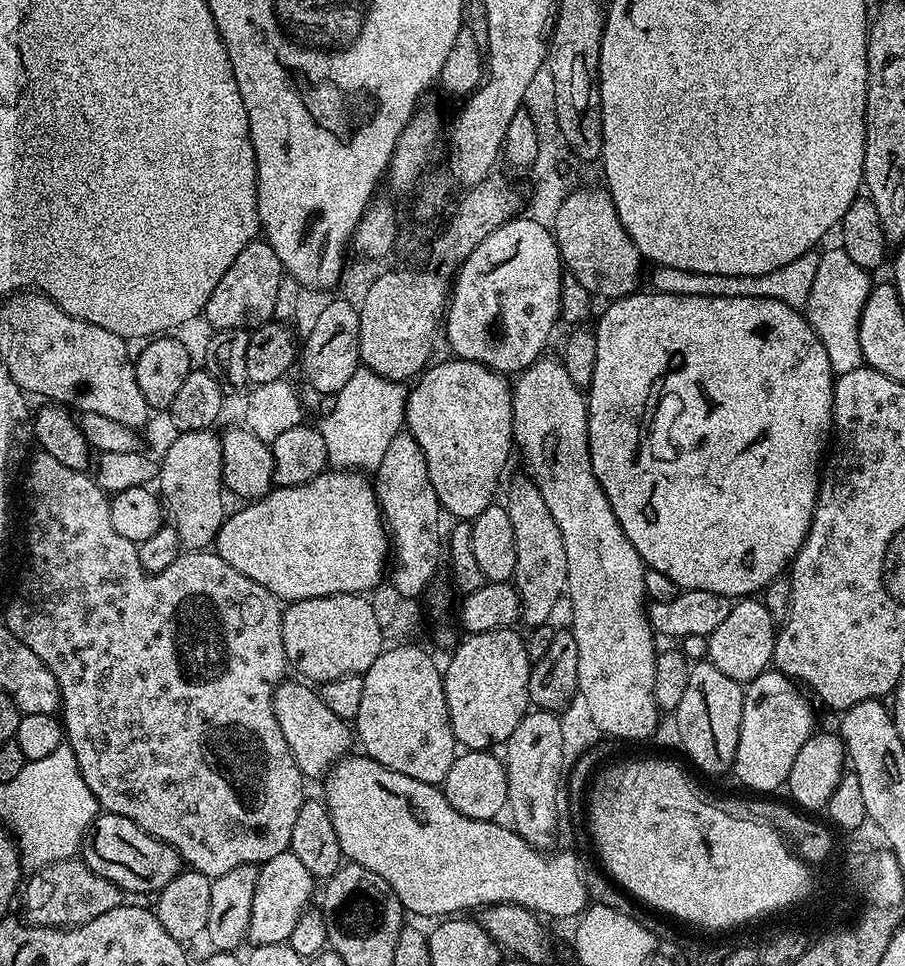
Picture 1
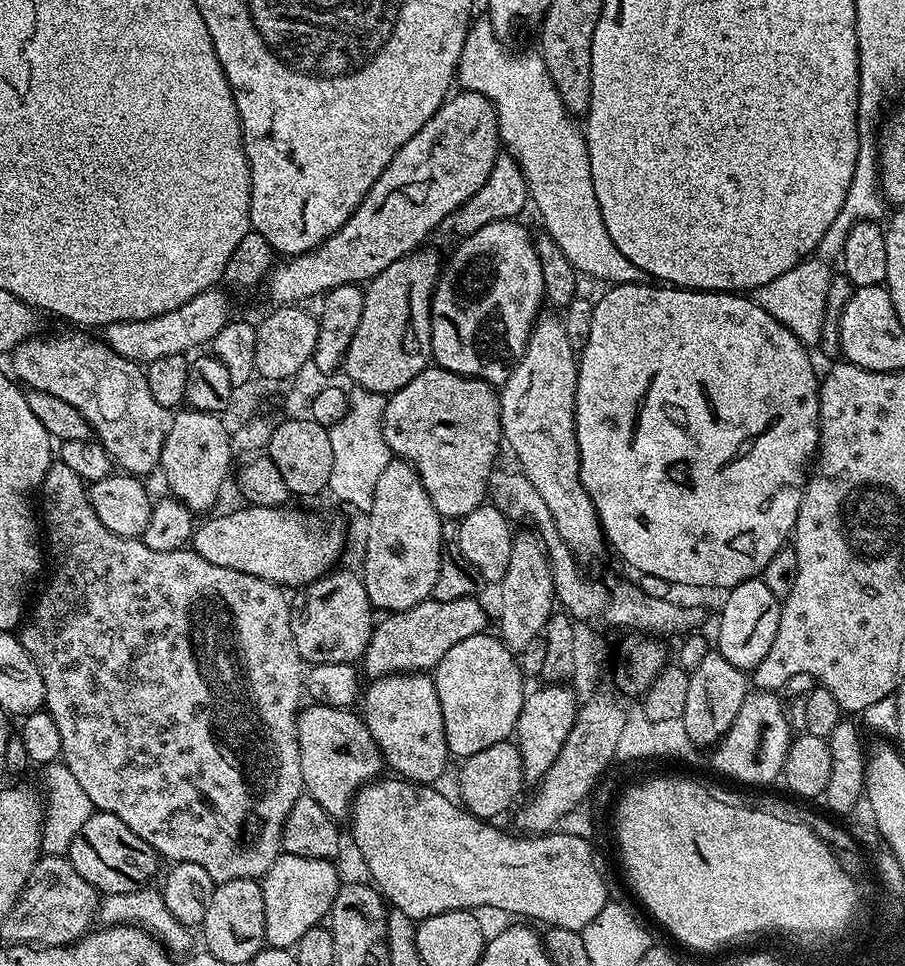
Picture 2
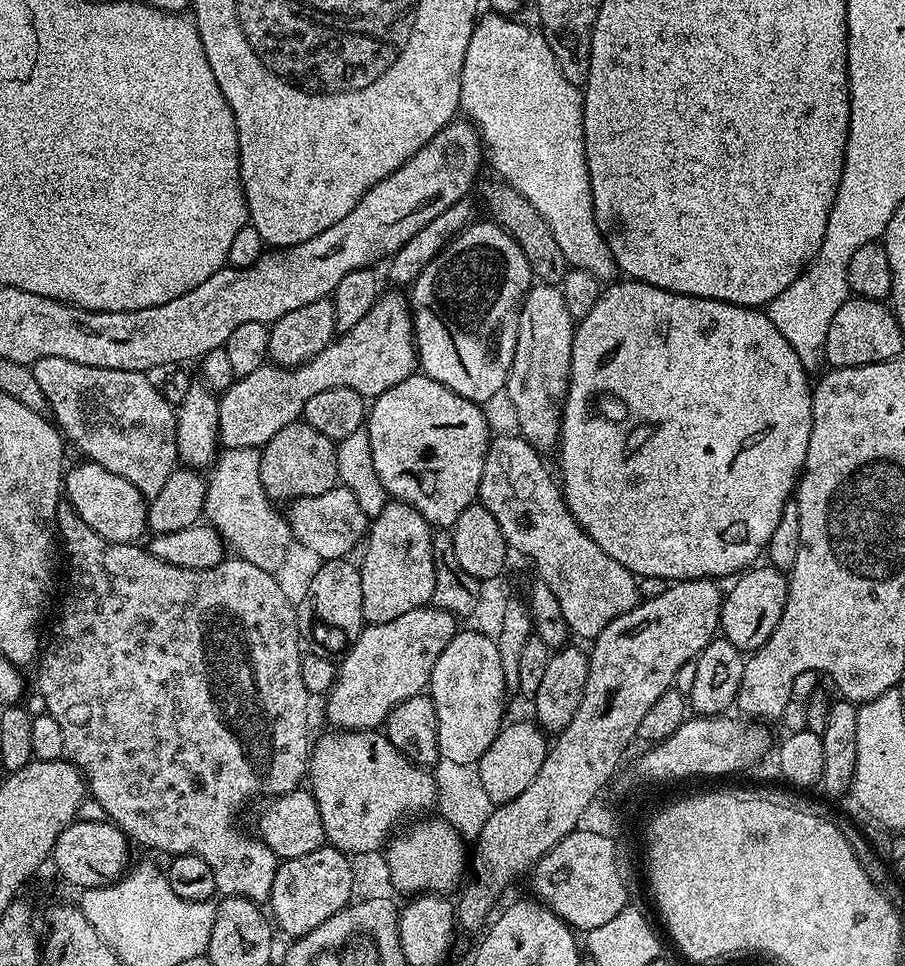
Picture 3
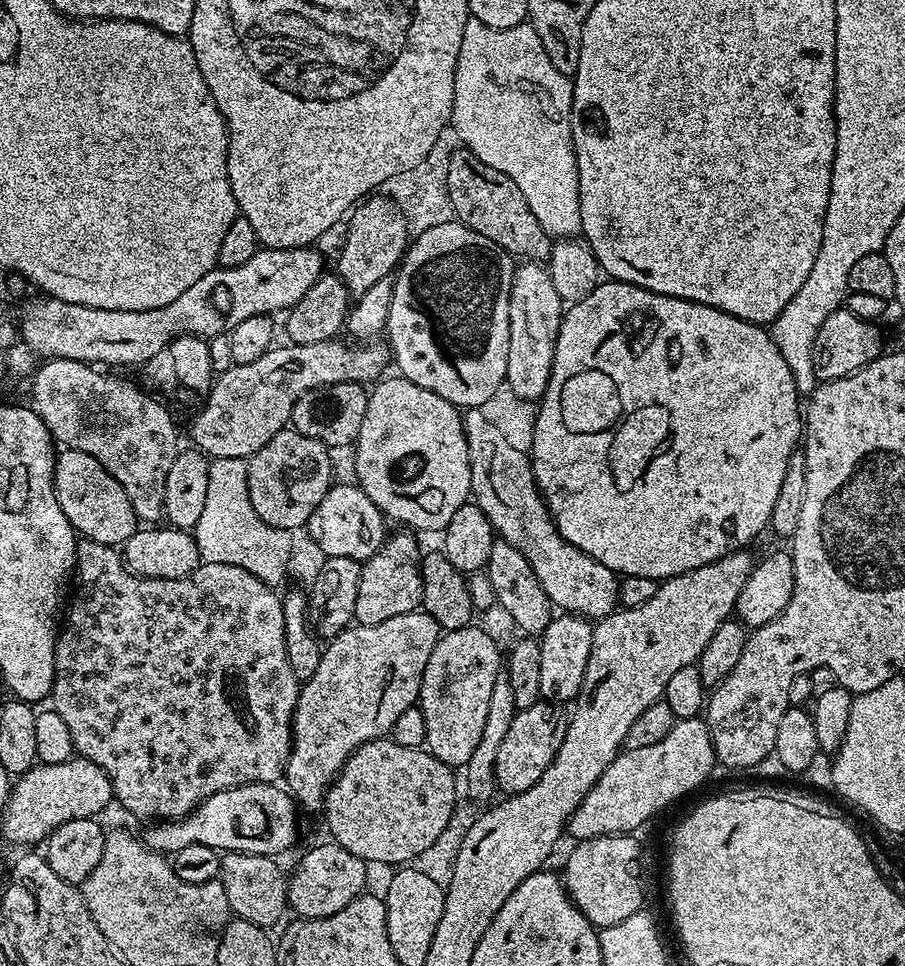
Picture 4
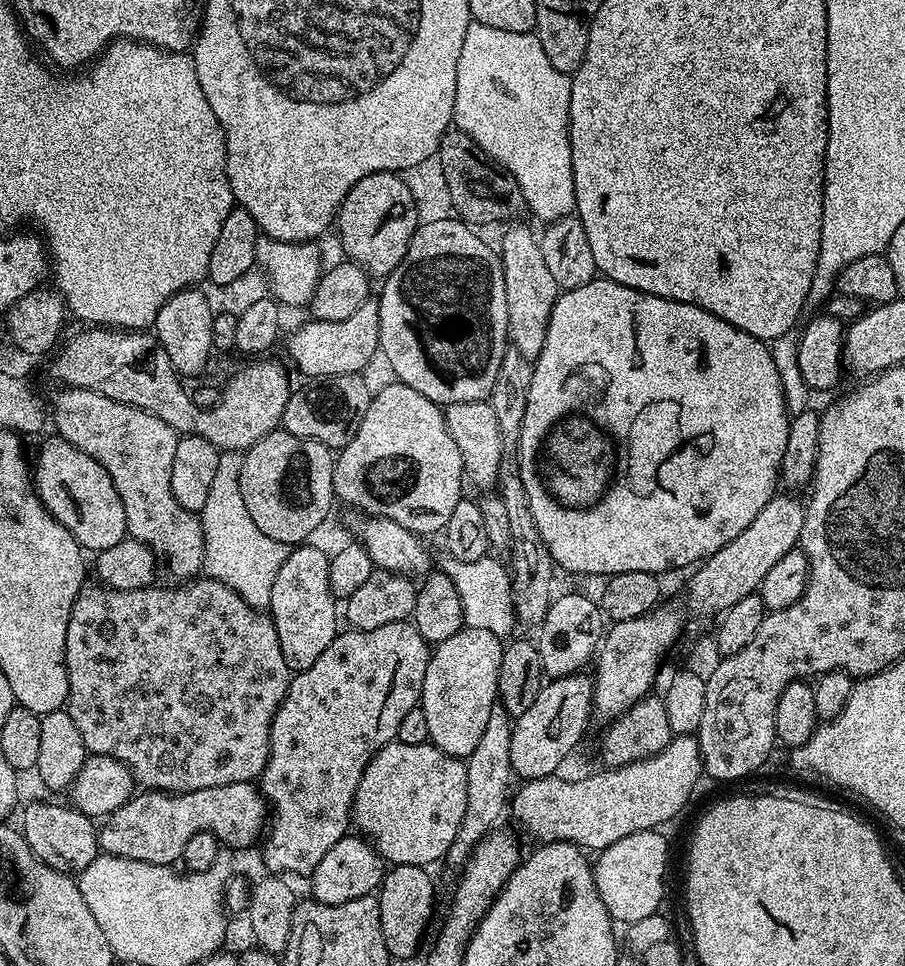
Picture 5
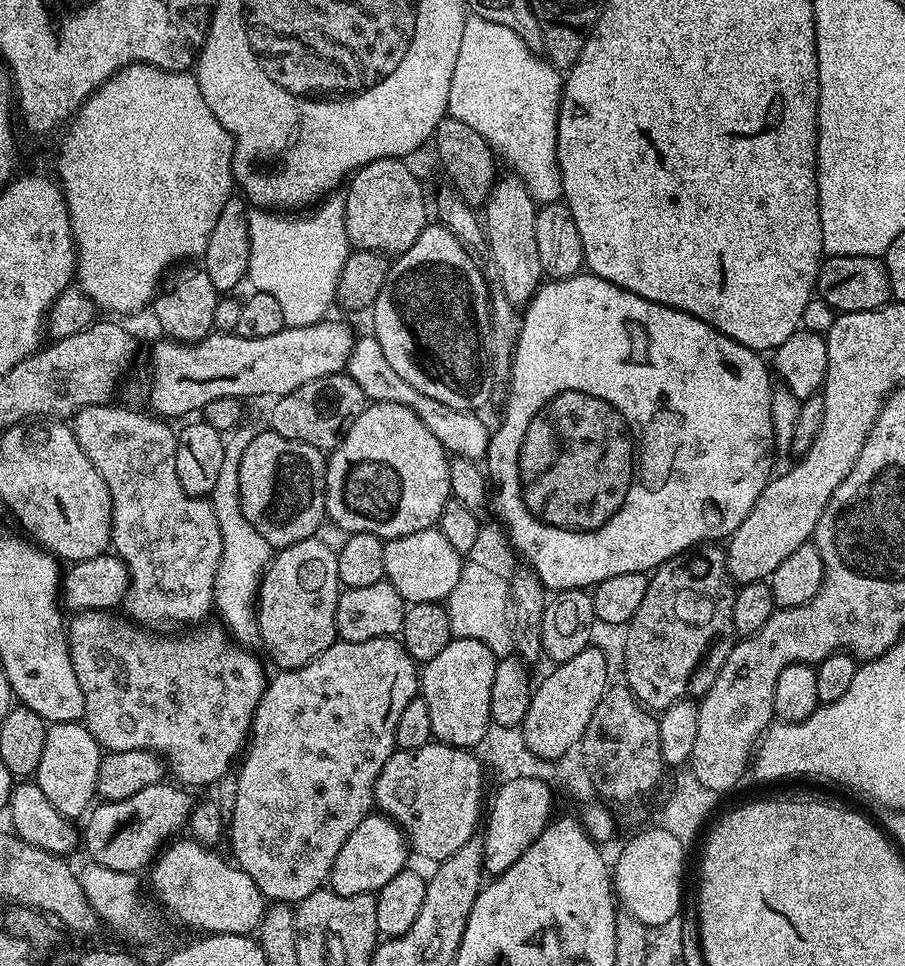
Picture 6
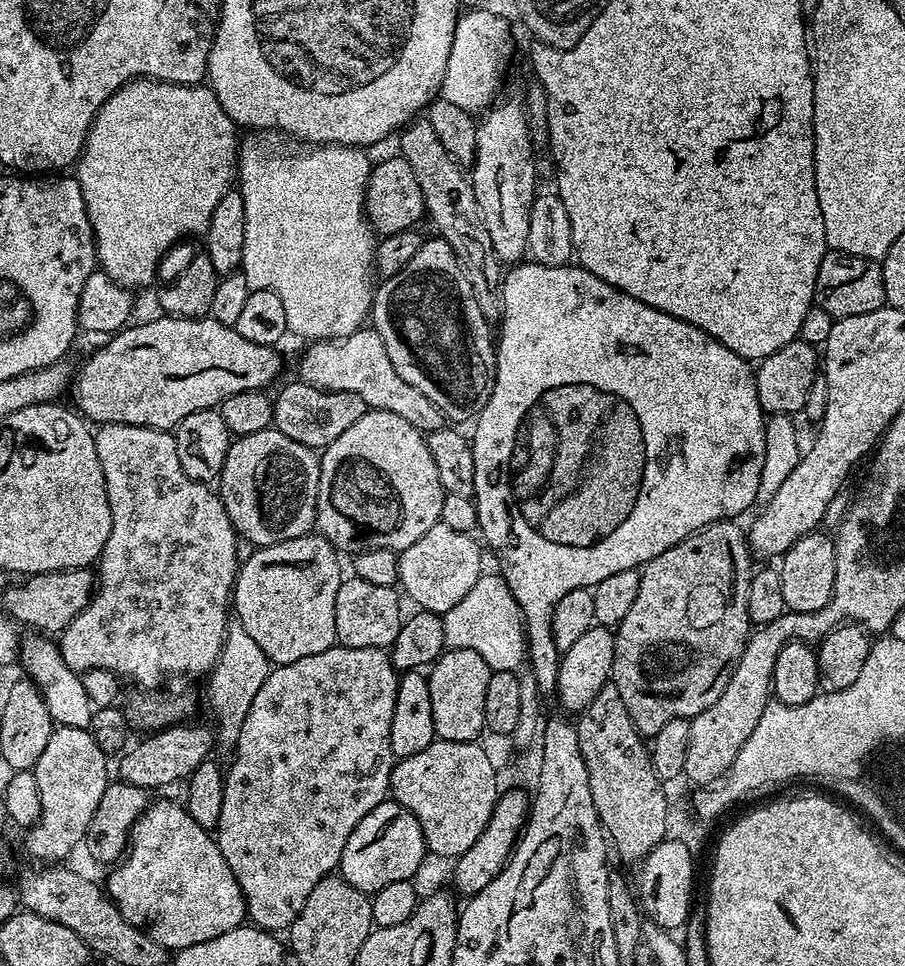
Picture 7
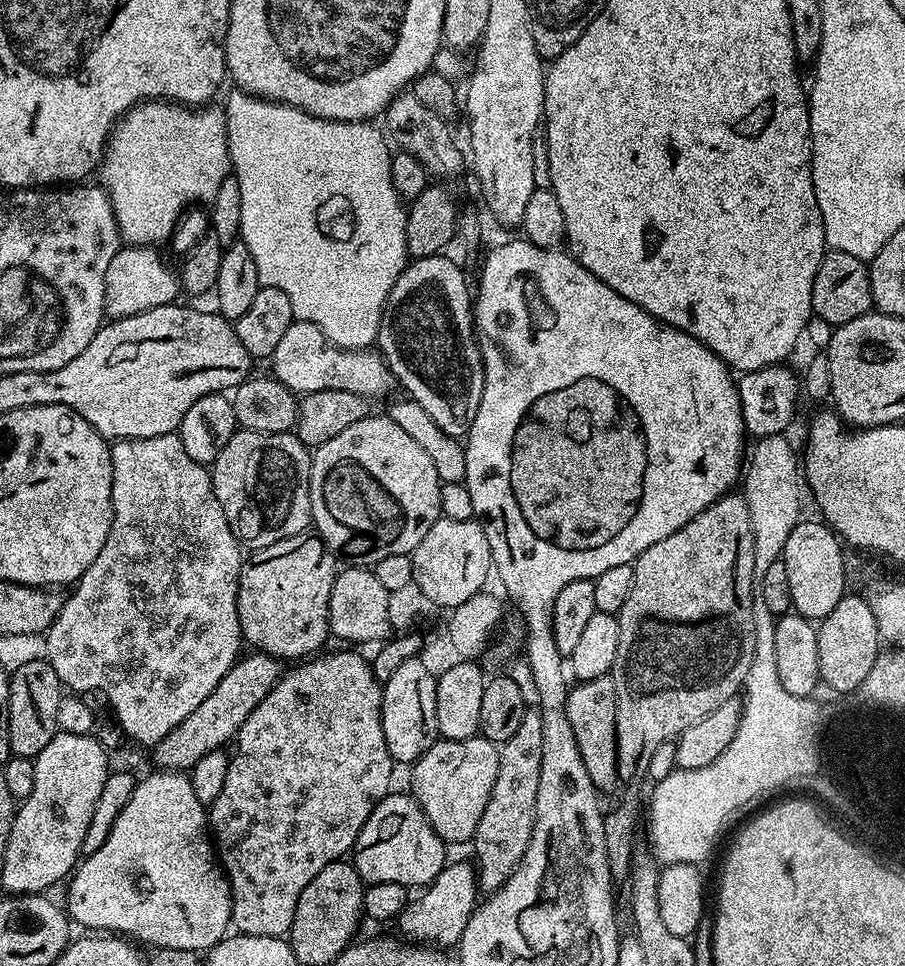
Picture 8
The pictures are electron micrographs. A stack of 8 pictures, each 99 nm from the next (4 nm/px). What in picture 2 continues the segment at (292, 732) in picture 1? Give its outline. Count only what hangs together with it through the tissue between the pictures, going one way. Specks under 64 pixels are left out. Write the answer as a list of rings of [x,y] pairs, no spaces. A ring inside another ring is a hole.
[[[314,703],[301,707],[296,717],[296,741],[302,762],[304,791],[314,798],[314,802],[318,802],[318,806],[322,806],[322,810],[326,810],[326,814],[330,814],[333,818],[347,817],[356,793],[365,784],[371,784],[377,779],[381,775],[380,768],[385,767],[380,747],[374,742],[363,715],[356,710]]]

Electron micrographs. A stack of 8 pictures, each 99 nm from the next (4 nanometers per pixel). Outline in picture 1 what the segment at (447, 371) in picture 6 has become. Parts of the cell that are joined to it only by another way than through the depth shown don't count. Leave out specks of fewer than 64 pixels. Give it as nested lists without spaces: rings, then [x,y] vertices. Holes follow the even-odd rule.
[[[513,218],[507,220],[502,226],[498,226],[498,230],[494,230],[486,238],[482,238],[482,242],[478,242],[478,246],[464,259],[460,269],[456,271],[456,275],[452,281],[450,295],[446,305],[446,315],[442,320],[442,336],[448,339],[448,348],[453,357],[458,360],[469,360],[470,362],[478,362],[482,366],[486,366],[490,370],[501,374],[519,374],[525,368],[529,368],[534,361],[541,359],[545,355],[544,347],[548,344],[548,339],[552,336],[552,327],[561,319],[560,314],[560,283],[562,277],[561,250],[556,244],[553,233],[547,227],[539,225],[529,218]]]

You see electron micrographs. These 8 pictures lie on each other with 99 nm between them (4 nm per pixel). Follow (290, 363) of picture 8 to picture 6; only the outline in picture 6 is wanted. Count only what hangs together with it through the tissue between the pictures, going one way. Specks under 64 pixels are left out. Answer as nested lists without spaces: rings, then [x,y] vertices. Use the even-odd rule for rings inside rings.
[[[371,334],[362,335],[357,339],[356,345],[352,347],[352,353],[348,359],[346,375],[354,378],[358,386],[362,386],[365,397],[369,401],[381,404],[382,402],[394,402],[414,410],[422,422],[426,422],[426,430],[442,442],[445,452],[452,456],[461,456],[471,460],[483,461],[488,455],[488,438],[490,428],[487,428],[476,412],[459,412],[454,410],[454,406],[446,406],[446,402],[438,402],[434,398],[426,398],[422,390],[414,390],[406,378],[401,378],[386,362],[386,354],[382,354],[382,346],[378,346],[376,337]]]

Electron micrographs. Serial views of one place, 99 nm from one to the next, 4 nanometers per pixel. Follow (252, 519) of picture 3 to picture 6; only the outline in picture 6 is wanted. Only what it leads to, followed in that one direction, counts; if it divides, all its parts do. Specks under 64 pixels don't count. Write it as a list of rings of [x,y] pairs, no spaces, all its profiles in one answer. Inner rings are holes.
[[[245,422],[233,432],[223,433],[224,453],[222,454],[222,470],[211,494],[214,514],[218,517],[218,528],[222,530],[222,558],[215,575],[215,611],[222,616],[221,623],[228,634],[241,647],[256,650],[261,647],[261,628],[257,620],[256,596],[259,592],[260,579],[268,563],[272,561],[274,549],[250,522],[246,522],[246,514],[242,514],[240,491],[238,490],[238,466],[242,464],[242,454],[246,454],[246,446],[256,437],[257,425]]]

